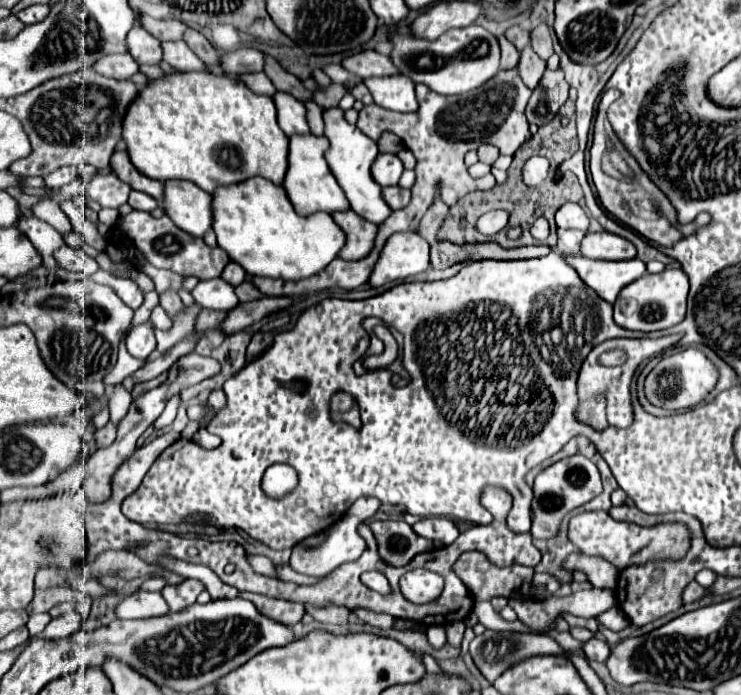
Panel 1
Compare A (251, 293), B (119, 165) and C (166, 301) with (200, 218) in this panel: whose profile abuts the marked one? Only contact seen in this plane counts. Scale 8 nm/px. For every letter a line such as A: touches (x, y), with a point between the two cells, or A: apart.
A: apart
B: touches (163, 194)
C: apart

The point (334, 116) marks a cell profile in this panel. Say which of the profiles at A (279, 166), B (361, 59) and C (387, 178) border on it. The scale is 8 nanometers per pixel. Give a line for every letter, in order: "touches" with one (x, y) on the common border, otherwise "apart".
A: apart
B: apart
C: touches (370, 172)

